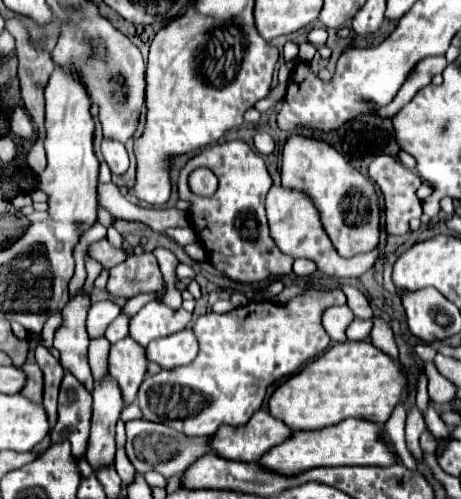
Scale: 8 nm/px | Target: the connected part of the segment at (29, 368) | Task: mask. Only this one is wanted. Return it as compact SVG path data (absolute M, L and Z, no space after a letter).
M27 362L23 366L23 370L27 374L27 384L21 394L27 396L29 400L35 400L37 404L41 404L43 402L43 372L41 372L41 368L37 364Z

